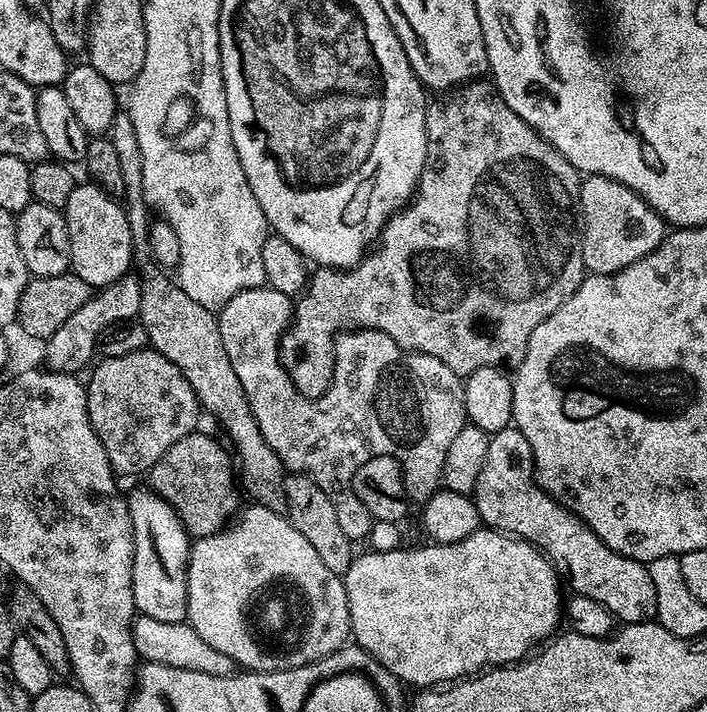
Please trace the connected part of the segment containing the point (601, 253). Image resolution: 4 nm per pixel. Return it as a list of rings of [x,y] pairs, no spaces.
[[[585,175],[580,181],[582,258],[589,273],[614,274],[650,254],[664,240],[666,222],[637,192],[605,176]]]

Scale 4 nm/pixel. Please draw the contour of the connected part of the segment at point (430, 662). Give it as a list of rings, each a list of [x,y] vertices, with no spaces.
[[[487,526],[453,544],[425,545],[425,548],[401,546],[392,552],[365,551],[365,556],[353,559],[350,570],[342,577],[355,647],[369,652],[405,685],[417,684],[417,689],[427,690],[490,668],[515,664],[561,627],[562,581],[551,562],[534,545]]]

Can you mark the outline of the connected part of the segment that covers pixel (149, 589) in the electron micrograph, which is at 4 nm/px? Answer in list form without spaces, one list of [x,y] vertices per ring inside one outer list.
[[[151,487],[136,488],[131,493],[127,493],[128,513],[130,514],[130,522],[132,523],[132,533],[134,534],[134,602],[136,603],[137,613],[141,616],[149,616],[150,618],[158,618],[158,622],[178,622],[185,623],[188,619],[188,553],[190,551],[190,537],[184,528],[183,522],[176,517],[175,510],[165,502],[158,493],[152,491]]]

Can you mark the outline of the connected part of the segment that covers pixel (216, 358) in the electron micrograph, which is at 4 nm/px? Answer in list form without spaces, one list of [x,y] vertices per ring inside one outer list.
[[[117,111],[114,122],[106,133],[106,139],[114,142],[114,150],[122,169],[122,203],[126,222],[130,222],[132,255],[137,265],[148,263],[144,272],[142,271],[142,302],[138,319],[146,330],[149,345],[166,358],[170,358],[170,362],[174,362],[178,370],[182,370],[186,382],[190,382],[194,390],[201,409],[207,415],[209,412],[224,427],[225,434],[232,439],[236,446],[235,455],[238,457],[238,480],[247,499],[258,506],[266,506],[266,510],[274,510],[274,514],[285,514],[288,511],[286,478],[289,473],[282,458],[278,458],[278,454],[274,454],[274,450],[266,442],[250,410],[250,402],[242,390],[242,382],[238,382],[238,374],[234,374],[234,366],[230,366],[226,346],[222,346],[217,313],[206,306],[198,306],[198,302],[194,302],[190,294],[182,291],[173,277],[172,280],[168,277],[171,275],[165,274],[155,263],[149,262],[152,255],[148,233],[150,209],[144,203],[142,149],[138,146],[138,133],[134,130],[134,122],[128,117],[127,111]]]

